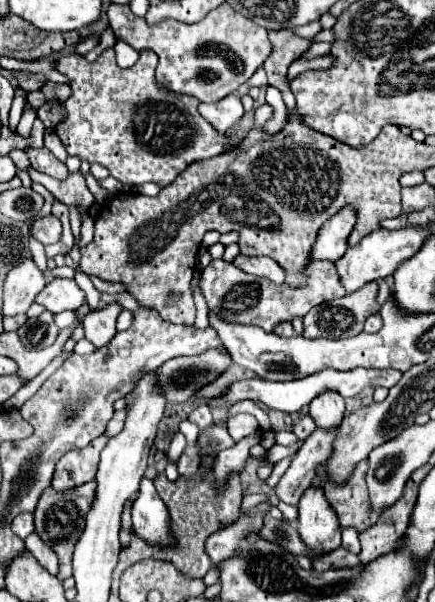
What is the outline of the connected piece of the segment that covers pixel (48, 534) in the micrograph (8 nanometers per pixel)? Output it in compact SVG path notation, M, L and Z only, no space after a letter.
M96 480L66 492L54 492L52 488L46 488L38 500L38 508L34 510L34 520L36 520L34 524L38 528L40 538L58 556L58 562L60 562L58 578L72 578L72 552L74 552L78 536L84 530L84 514L88 514L88 506L92 506L94 494L96 494Z

